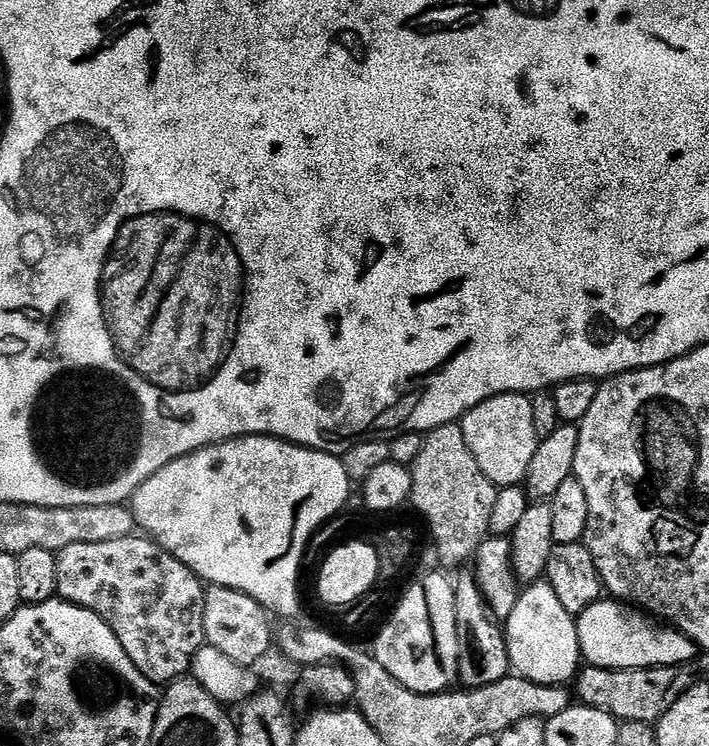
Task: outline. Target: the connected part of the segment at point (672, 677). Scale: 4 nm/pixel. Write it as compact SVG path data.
M585 667L576 678L575 691L577 699L585 706L602 710L606 714L615 716L617 721L642 722L643 724L655 725L667 710L677 695L675 668L631 668L630 670L618 670L615 672L612 668L593 668Z

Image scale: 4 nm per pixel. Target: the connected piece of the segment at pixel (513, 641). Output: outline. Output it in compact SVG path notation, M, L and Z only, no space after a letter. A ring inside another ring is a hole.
M546 580L529 583L519 593L518 602L504 628L508 657L515 675L536 685L562 686L569 683L568 680L573 681L582 664L575 621L573 613L562 606L554 588Z

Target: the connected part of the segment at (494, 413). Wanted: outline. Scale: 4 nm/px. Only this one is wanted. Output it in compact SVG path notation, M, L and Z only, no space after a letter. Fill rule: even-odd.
M519 392L491 396L459 421L466 446L470 454L474 454L474 462L478 462L482 474L501 489L525 483L528 467L536 453L536 408L528 400L531 399Z

